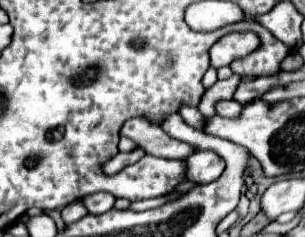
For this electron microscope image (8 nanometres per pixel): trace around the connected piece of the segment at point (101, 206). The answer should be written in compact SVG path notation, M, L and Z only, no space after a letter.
M92 193L92 195L86 195L82 199L82 203L86 205L88 213L100 215L100 213L106 213L114 207L114 195L110 195L110 193Z

